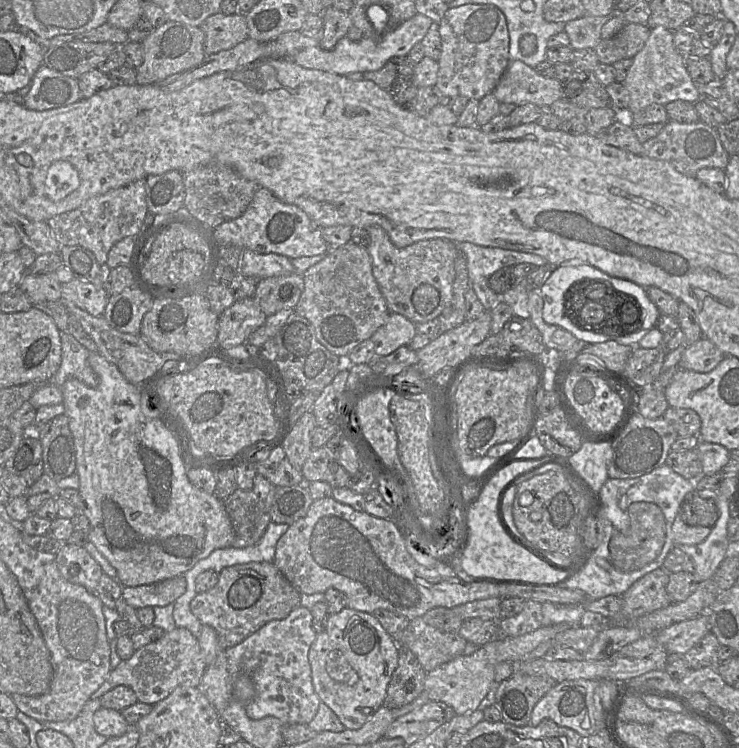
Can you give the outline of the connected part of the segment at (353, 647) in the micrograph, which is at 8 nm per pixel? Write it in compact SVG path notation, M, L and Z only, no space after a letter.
M344 608L328 617L326 629L317 634L309 650L314 690L348 730L360 729L383 705L392 674L398 666L398 644L373 614Z

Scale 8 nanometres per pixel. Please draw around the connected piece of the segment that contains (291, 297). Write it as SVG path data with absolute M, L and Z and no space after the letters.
M303 273L272 276L258 281L254 301L266 316L282 309L294 309L304 290Z

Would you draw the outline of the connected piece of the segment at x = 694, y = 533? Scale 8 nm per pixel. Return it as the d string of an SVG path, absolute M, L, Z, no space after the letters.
M697 490L687 493L672 525L675 545L696 545L703 542L719 519L713 497L701 497Z

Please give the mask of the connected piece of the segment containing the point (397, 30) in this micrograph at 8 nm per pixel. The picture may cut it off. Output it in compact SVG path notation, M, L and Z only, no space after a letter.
M416 13L400 25L386 30L380 39L367 38L352 41L345 36L332 50L324 50L317 39L304 35L301 30L282 33L275 40L267 43L272 46L272 58L289 59L308 69L348 75L355 72L379 70L394 57L407 55L415 44L422 41L432 23L430 18Z

